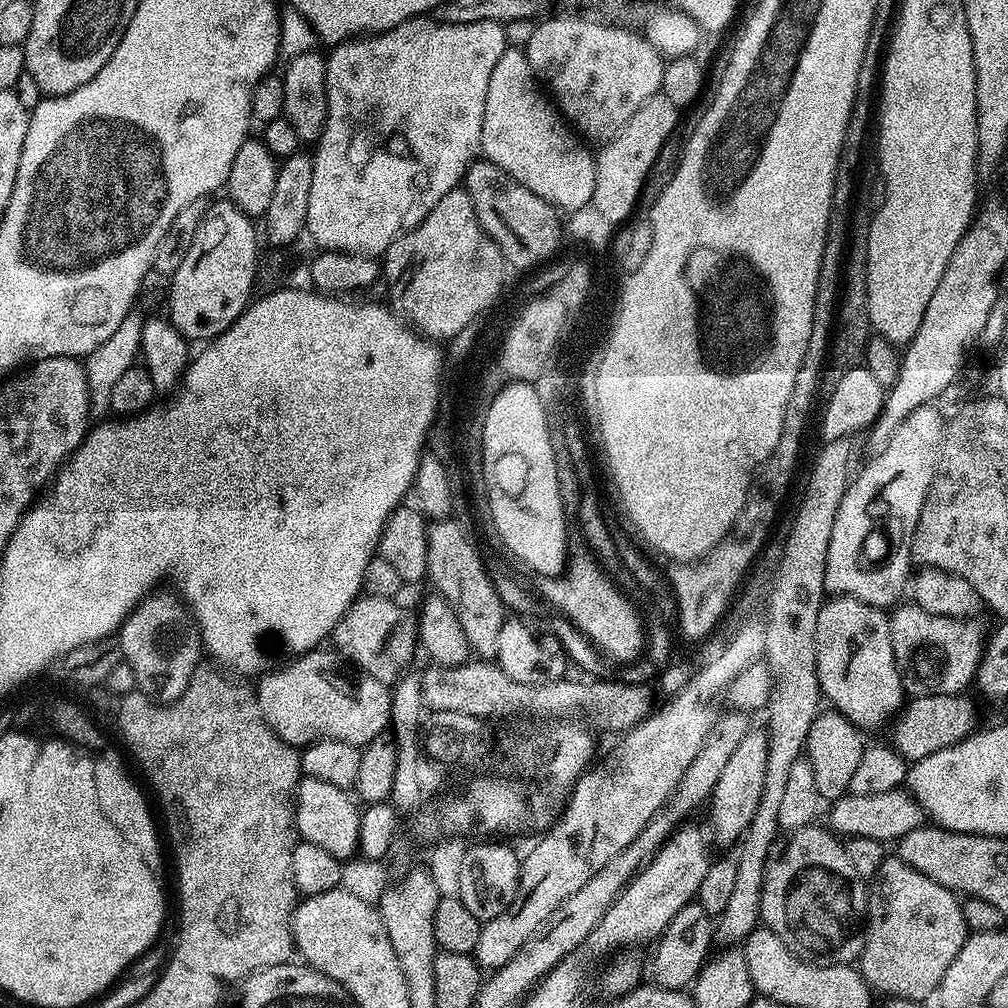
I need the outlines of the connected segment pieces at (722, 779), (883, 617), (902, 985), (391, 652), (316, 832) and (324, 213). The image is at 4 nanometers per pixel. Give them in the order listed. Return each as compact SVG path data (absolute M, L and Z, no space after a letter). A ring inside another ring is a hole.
M753 727L746 734L746 738L742 738L738 750L734 750L730 762L726 762L706 808L709 824L707 827L715 843L717 840L720 844L735 845L750 826L750 820L754 818L754 810L758 810L758 802L762 798L762 790L766 782L767 754L767 731L763 727ZM710 827L712 827L712 832Z
M837 596L825 599L818 610L816 631L816 669L823 699L828 700L835 711L842 713L851 724L861 730L880 728L899 713L906 700L904 678L894 658L894 646L890 638L889 613L859 600L857 596Z
M899 858L885 859L874 883L876 893L870 896L870 915L866 920L858 971L869 988L877 993L888 992L884 994L897 1000L927 1001L927 996L939 989L942 974L946 974L950 962L958 958L958 952L970 935L961 897L946 886L938 886L938 882L926 878L926 874L918 874L918 870L906 866Z
M361 595L346 614L342 614L330 640L336 643L335 651L365 676L392 686L404 676L406 666L415 658L416 652L418 656L416 622L417 617L413 613L411 616L396 600Z
M304 776L296 790L295 801L296 834L300 840L310 842L314 846L322 846L322 850L334 854L334 858L342 862L348 862L352 855L357 855L360 847L362 808L351 791L330 786L330 782L322 782L322 778Z
M427 15L416 16L413 20L402 22L388 32L365 35L335 45L332 53L326 56L326 98L328 99L328 117L326 126L312 156L313 182L311 183L309 205L306 213L306 232L312 235L317 249L330 252L349 252L355 256L383 257L401 232L418 226L438 201L450 190L461 187L468 167L477 159L481 151L482 118L486 114L486 89L490 86L490 70L502 58L506 41L504 25L495 22L470 22L469 24L440 24Z

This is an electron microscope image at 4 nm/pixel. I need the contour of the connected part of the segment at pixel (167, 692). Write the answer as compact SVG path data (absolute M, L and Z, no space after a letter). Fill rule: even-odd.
M164 591L146 596L118 633L123 663L134 670L138 691L157 702L177 700L186 686L190 686L190 678L202 664L200 630L188 611L188 605L179 595Z

